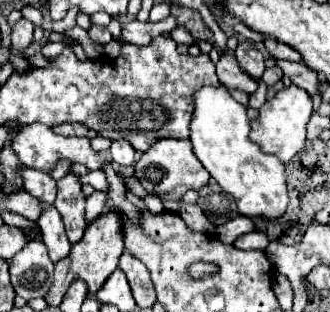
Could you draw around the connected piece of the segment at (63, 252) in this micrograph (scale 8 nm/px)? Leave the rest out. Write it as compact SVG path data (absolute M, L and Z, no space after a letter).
M41 203L47 211L41 215L41 219L37 221L41 233L43 233L43 243L47 245L47 251L51 255L51 261L57 263L59 259L65 259L71 251L71 243L65 235L65 227L61 221L59 211L53 205Z

